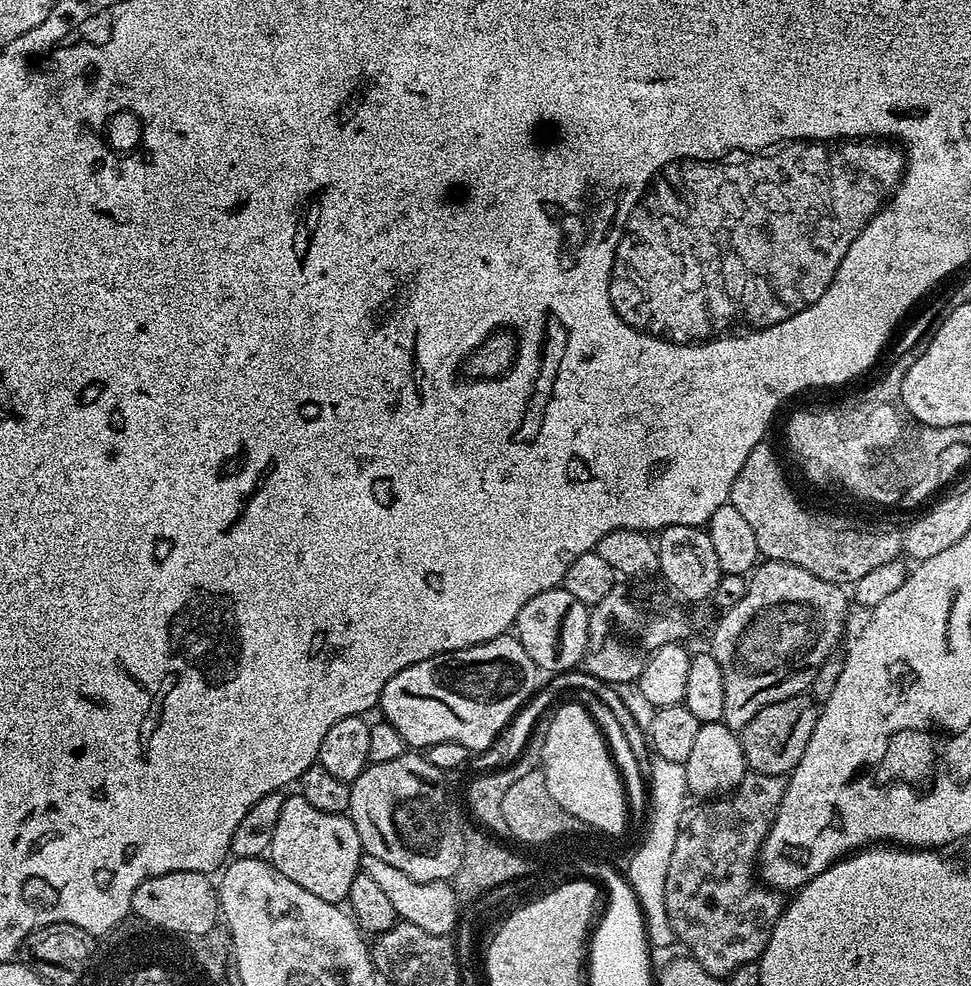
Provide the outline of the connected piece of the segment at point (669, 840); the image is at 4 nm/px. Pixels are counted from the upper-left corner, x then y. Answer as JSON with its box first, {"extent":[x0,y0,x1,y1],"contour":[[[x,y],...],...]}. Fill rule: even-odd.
{"extent":[626,756,690,949],"contour":[[[652,756],[647,779],[650,781],[652,817],[648,820],[648,833],[642,836],[645,847],[627,857],[626,879],[640,903],[640,913],[644,916],[644,933],[648,935],[649,945],[653,949],[668,948],[671,944],[675,945],[677,939],[670,926],[670,914],[666,914],[666,869],[670,866],[670,854],[674,854],[678,822],[682,822],[684,809],[690,804],[690,793],[684,765],[669,762],[666,758]]]}

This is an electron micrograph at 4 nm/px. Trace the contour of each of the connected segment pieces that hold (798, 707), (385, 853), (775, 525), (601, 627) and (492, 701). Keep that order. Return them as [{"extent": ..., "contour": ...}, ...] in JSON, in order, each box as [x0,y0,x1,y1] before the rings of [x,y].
[{"extent":[738,694,817,777],"contour":[[[808,694],[782,698],[782,702],[766,706],[766,710],[758,710],[738,732],[745,765],[758,774],[787,777],[798,766],[802,754],[806,754],[806,742],[814,734],[817,715],[817,701]]]},{"extent":[347,750,464,882],"contour":[[[412,750],[405,751],[404,755],[394,758],[394,762],[369,763],[368,767],[362,770],[362,774],[358,774],[358,778],[351,781],[350,806],[347,811],[347,815],[351,816],[354,822],[354,830],[358,830],[358,838],[360,839],[363,855],[382,858],[382,862],[390,862],[390,866],[395,866],[398,870],[402,870],[402,874],[406,874],[411,880],[417,880],[418,882],[451,881],[452,877],[456,875],[458,866],[462,866],[462,858],[464,857],[463,834],[451,824],[450,818],[445,816],[444,797],[446,795],[441,795],[440,788],[436,788],[438,783],[439,777],[436,773],[436,766],[431,764],[427,755],[417,754]]]},{"extent":[728,442,903,586],"contour":[[[764,442],[754,446],[754,450],[750,450],[742,470],[738,470],[738,478],[734,478],[734,486],[730,490],[728,499],[734,510],[738,510],[742,518],[746,518],[750,530],[754,530],[754,538],[758,541],[761,557],[802,566],[802,570],[810,570],[810,574],[831,584],[841,586],[856,584],[858,578],[882,566],[882,562],[897,559],[903,549],[903,538],[899,527],[887,528],[884,524],[855,524],[844,516],[831,516],[828,512],[811,512],[810,509],[803,508],[799,498],[792,493],[792,488],[788,485],[788,480],[784,477],[775,454]]]},{"extent":[582,586,688,684],"contour":[[[617,586],[602,598],[602,602],[591,605],[588,617],[588,646],[584,650],[582,668],[596,680],[604,684],[631,684],[639,681],[644,661],[650,653],[667,644],[687,641],[688,616],[676,604],[656,604],[653,608],[643,608],[636,600],[631,600]]]},{"extent":[378,634,538,754],"contour":[[[505,634],[490,642],[443,652],[422,662],[414,662],[414,666],[406,666],[406,670],[398,670],[398,674],[382,686],[378,712],[384,715],[381,717],[386,723],[402,734],[409,749],[427,750],[438,742],[458,742],[458,746],[466,746],[469,753],[477,754],[486,751],[513,716],[532,699],[538,688],[536,676],[538,669],[530,654],[526,654],[515,635]]]}]

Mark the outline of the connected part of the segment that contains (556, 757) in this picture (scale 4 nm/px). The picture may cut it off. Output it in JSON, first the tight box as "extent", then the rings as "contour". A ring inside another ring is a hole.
{"extent":[540,702,630,838],"contour":[[[575,702],[552,712],[552,721],[542,732],[540,768],[546,778],[546,790],[562,810],[589,823],[608,838],[619,837],[630,809],[624,794],[624,781],[608,751],[604,735],[584,707]]]}

